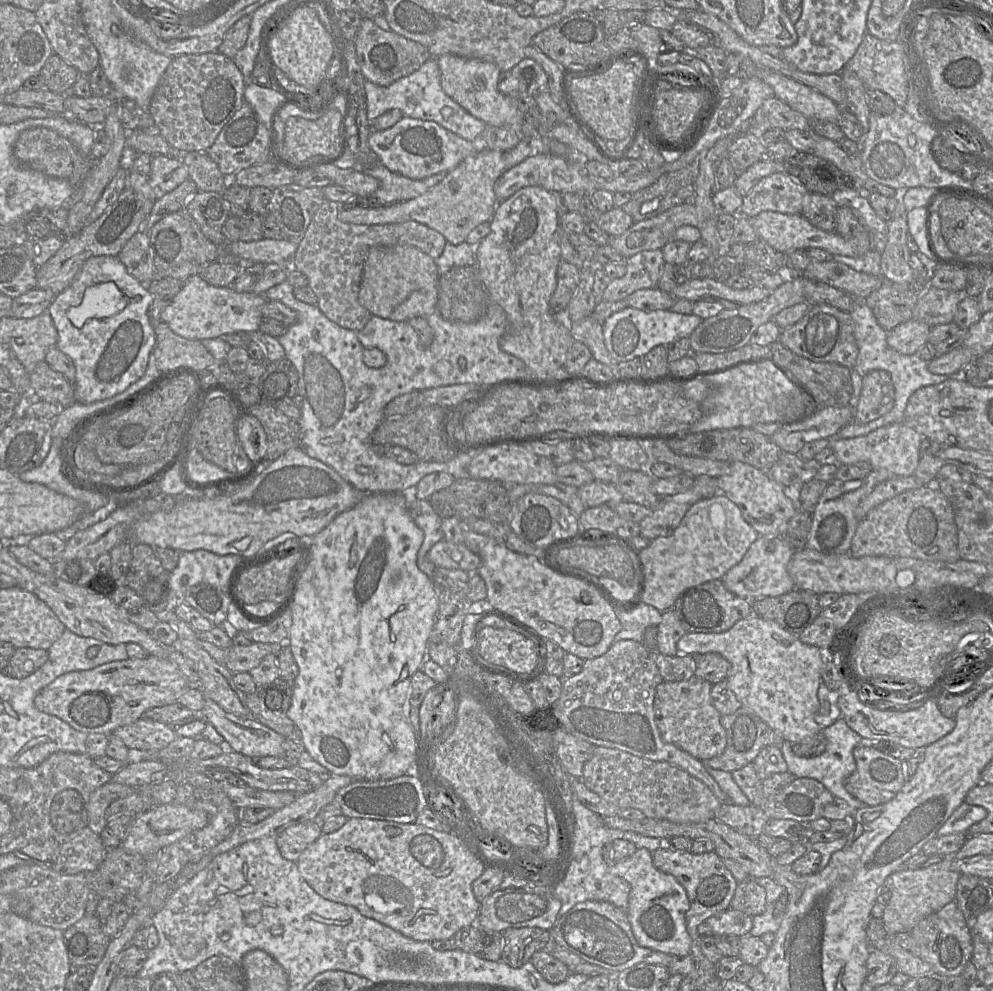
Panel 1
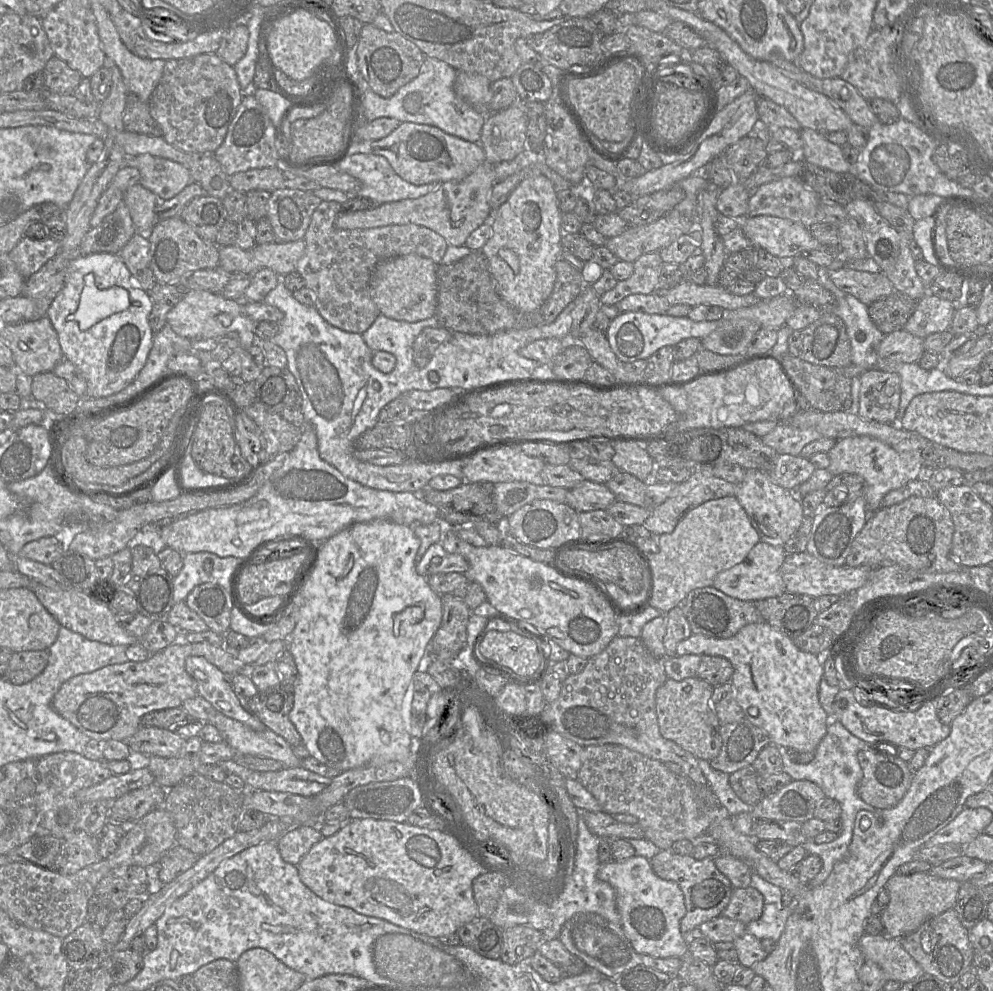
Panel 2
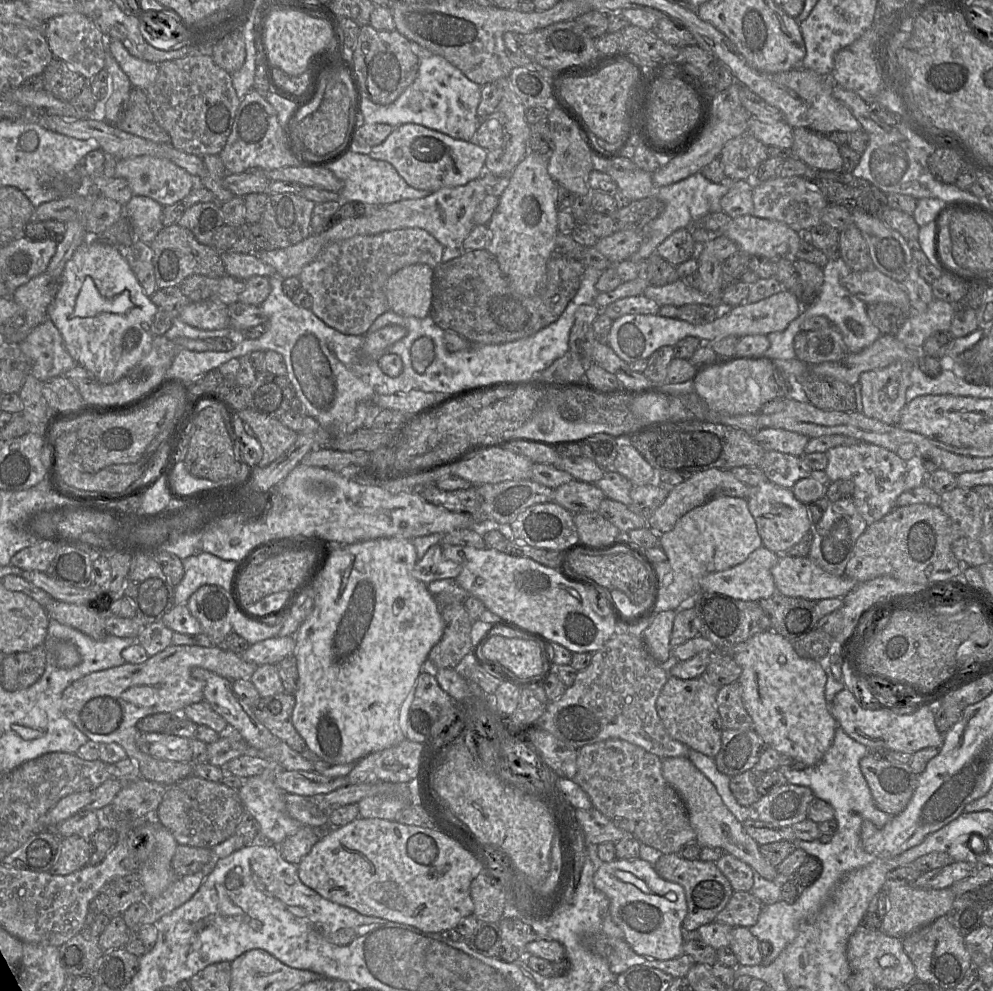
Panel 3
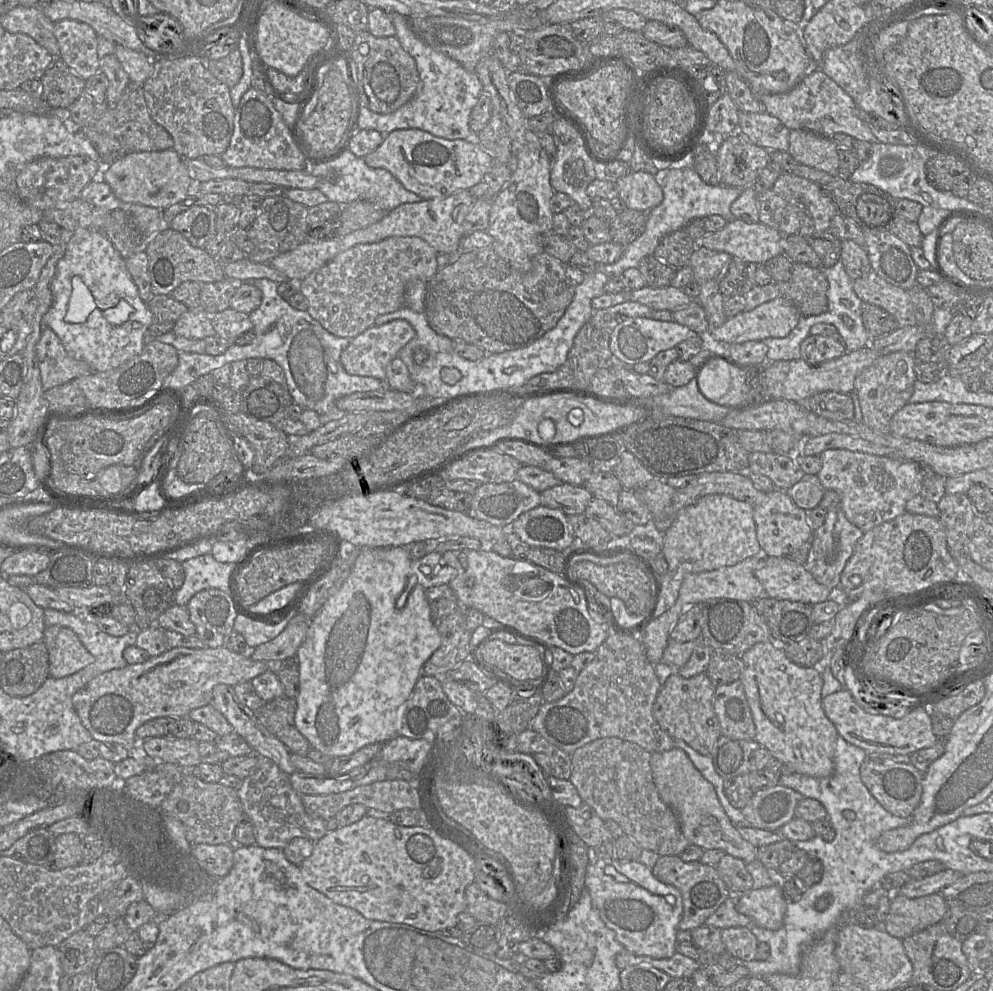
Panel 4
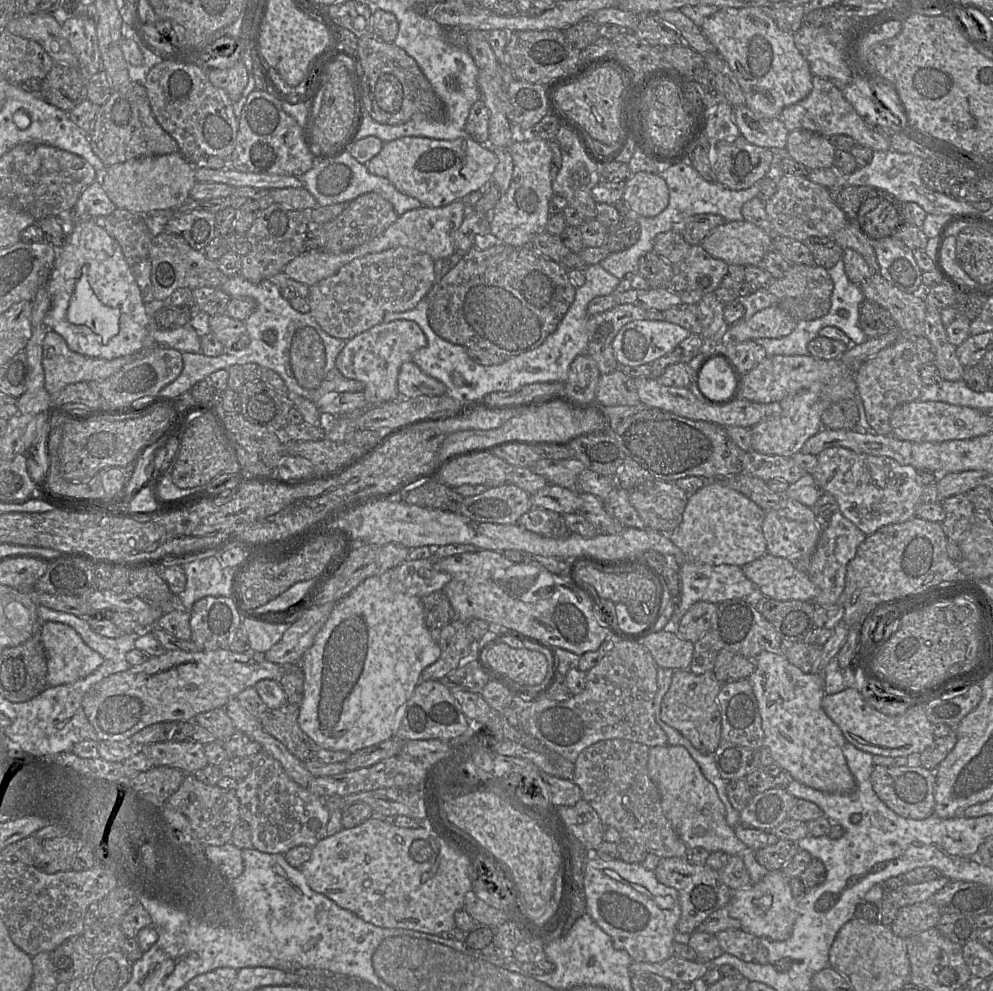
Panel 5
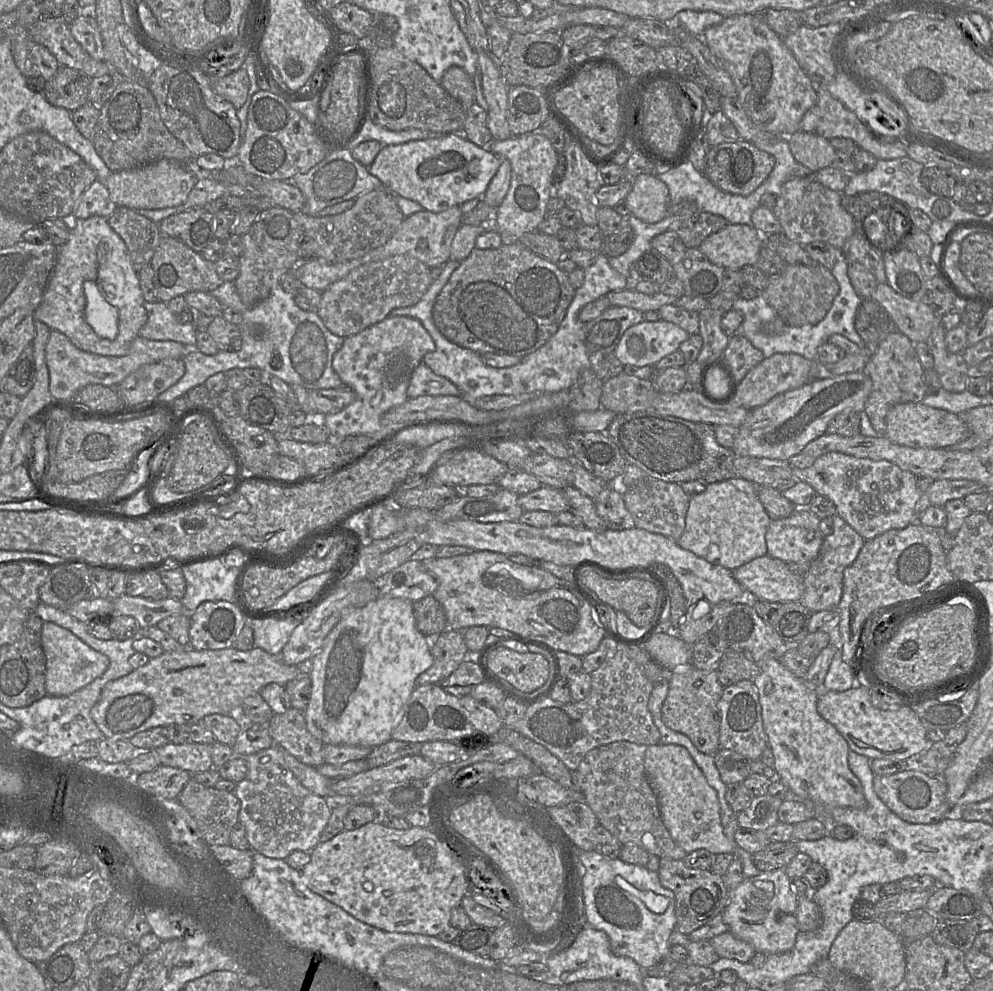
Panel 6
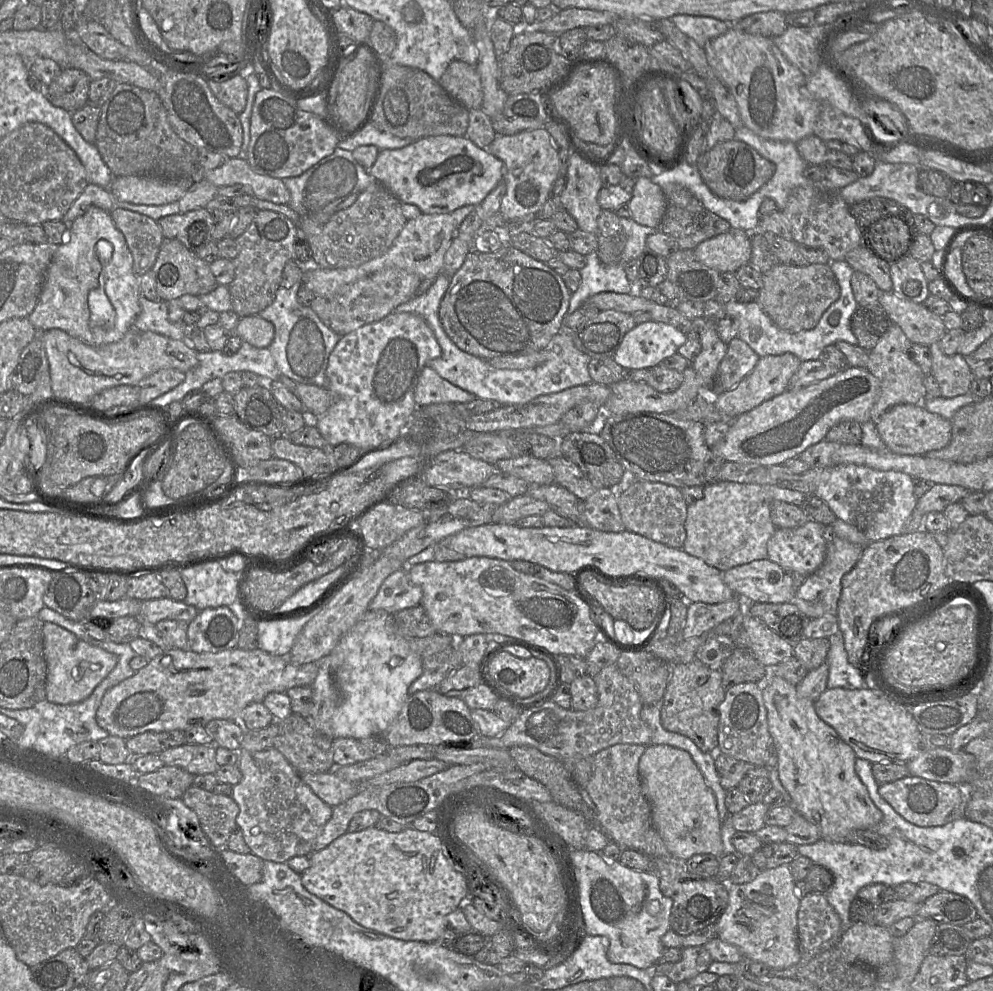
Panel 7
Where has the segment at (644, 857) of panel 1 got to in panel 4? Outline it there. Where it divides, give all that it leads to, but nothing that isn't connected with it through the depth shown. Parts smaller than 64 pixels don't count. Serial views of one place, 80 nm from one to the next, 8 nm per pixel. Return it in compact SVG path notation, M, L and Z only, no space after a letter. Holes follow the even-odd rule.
M598 859L596 863L588 865L585 887L602 921L615 932L617 940L629 952L654 959L671 958L676 953L676 934L683 914L681 892L672 885L660 882L651 868L639 861Z

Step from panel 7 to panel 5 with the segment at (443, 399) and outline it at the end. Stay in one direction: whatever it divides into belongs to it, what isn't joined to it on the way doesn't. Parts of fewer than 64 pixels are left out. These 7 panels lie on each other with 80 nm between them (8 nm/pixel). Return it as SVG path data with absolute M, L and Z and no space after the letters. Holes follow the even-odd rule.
M406 362L401 366L397 384L402 398L441 396L447 391L442 382L426 375L413 362Z

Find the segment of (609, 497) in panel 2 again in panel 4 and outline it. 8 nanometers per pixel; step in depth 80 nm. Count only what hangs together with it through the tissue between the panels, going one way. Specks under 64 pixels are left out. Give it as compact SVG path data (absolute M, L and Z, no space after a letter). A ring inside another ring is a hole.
M559 483L540 492L540 505L558 509L566 515L582 514L593 498L584 485Z

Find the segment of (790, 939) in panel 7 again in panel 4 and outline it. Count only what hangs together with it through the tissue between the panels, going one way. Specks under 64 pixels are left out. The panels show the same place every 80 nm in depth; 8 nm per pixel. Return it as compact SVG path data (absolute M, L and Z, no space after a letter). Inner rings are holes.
M781 884L761 889L751 889L737 896L736 909L747 916L752 925L768 930L778 930L783 926L787 902Z

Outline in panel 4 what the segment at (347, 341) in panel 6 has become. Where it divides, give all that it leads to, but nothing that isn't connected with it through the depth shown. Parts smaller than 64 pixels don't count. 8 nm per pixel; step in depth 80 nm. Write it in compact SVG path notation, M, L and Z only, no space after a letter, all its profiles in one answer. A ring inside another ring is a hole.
M395 320L382 326L372 326L352 339L341 354L341 362L350 375L368 376L387 381L386 369L399 351L416 335L413 326L405 320Z

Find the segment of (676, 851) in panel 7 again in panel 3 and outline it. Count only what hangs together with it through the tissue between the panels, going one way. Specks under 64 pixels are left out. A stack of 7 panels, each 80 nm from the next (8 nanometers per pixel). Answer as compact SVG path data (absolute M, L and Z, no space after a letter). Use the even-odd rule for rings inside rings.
M668 757L661 759L662 775L677 792L688 813L688 819L696 834L696 842L703 847L721 848L749 865L763 878L781 882L776 867L772 866L761 854L758 843L744 830L735 816L724 805L715 786L702 774L687 757Z

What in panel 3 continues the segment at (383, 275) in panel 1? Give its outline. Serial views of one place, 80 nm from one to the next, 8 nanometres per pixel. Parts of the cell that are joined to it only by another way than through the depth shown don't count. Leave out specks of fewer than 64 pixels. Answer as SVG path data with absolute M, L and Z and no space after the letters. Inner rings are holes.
M427 264L406 266L388 279L389 310L404 317L425 318L430 314L434 269Z

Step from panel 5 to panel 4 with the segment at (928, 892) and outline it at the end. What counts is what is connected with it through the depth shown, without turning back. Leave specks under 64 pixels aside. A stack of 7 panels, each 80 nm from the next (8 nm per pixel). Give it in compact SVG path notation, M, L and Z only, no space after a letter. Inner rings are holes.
M949 868L937 872L934 875L911 880L897 890L897 893L908 898L918 898L930 894L940 893L941 890L955 881L963 874Z

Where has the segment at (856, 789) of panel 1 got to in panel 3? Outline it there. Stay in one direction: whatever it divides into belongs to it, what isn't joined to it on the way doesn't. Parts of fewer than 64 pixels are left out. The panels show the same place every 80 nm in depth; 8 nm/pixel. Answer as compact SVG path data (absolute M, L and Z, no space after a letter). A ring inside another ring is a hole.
M866 755L860 760L860 768L881 811L896 816L906 808L919 776L909 764Z

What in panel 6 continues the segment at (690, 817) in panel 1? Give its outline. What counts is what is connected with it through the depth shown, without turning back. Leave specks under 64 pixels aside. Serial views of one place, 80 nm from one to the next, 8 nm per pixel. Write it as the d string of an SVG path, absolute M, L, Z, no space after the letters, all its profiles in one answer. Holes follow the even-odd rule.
M616 741L590 750L573 773L573 784L583 794L598 823L621 845L634 843L660 859L683 860L687 855L670 836L659 809L657 796L648 782L644 755L647 746Z

